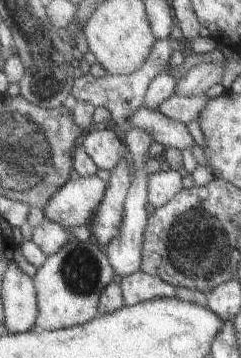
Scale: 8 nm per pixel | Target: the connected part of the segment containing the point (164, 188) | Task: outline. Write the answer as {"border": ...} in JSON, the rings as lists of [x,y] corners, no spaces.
{"border":[[[158,170],[147,178],[146,201],[154,208],[167,203],[179,190],[181,190],[181,176],[176,170],[166,172]]]}

